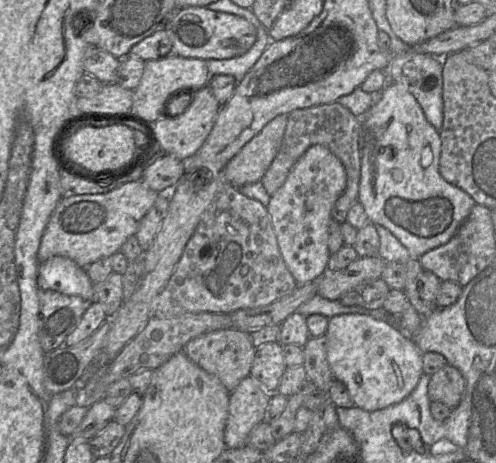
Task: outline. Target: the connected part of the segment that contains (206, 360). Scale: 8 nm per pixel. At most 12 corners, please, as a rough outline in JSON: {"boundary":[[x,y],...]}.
{"boundary":[[207,332],[182,350],[231,393],[250,376],[251,335]]}

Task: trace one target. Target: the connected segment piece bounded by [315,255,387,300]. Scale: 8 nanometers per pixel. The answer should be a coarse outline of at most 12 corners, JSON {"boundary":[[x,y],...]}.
{"boundary":[[358,257],[315,281],[317,294],[339,300],[362,282],[381,278],[387,261]]}

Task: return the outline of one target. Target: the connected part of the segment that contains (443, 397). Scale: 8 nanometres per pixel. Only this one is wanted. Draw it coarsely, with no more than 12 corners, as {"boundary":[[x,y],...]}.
{"boundary":[[447,364],[431,376],[429,400],[452,411],[465,386],[461,372]]}

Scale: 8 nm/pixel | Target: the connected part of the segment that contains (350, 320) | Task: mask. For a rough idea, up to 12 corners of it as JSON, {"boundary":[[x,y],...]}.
{"boundary":[[329,318],[327,361],[373,412],[417,386],[422,355],[386,318]]}

